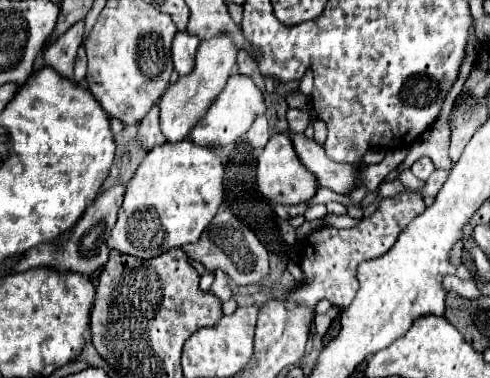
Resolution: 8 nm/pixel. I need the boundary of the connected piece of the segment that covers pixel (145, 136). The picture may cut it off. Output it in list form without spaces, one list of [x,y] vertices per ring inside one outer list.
[[[155,104],[149,114],[141,120],[141,126],[139,126],[139,132],[137,132],[137,140],[141,140],[141,148],[145,150],[151,150],[155,146],[161,146],[165,140],[161,128],[159,128],[159,106]]]

